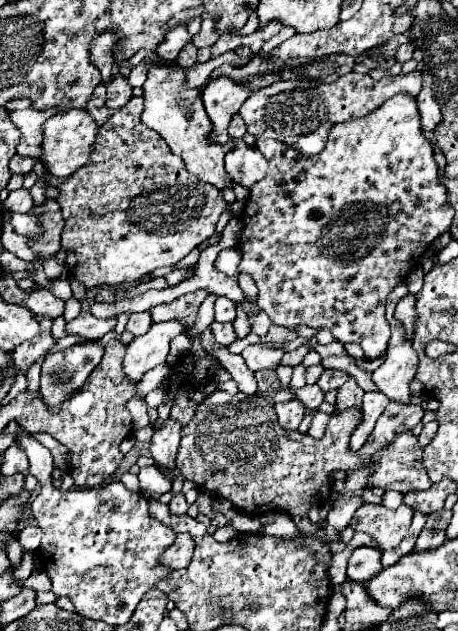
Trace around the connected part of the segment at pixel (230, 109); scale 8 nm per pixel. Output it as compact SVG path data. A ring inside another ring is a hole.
M228 78L210 80L202 90L202 102L212 122L212 132L208 140L214 144L226 144L228 136L228 122L240 110L242 102L250 96L250 90L236 84Z

